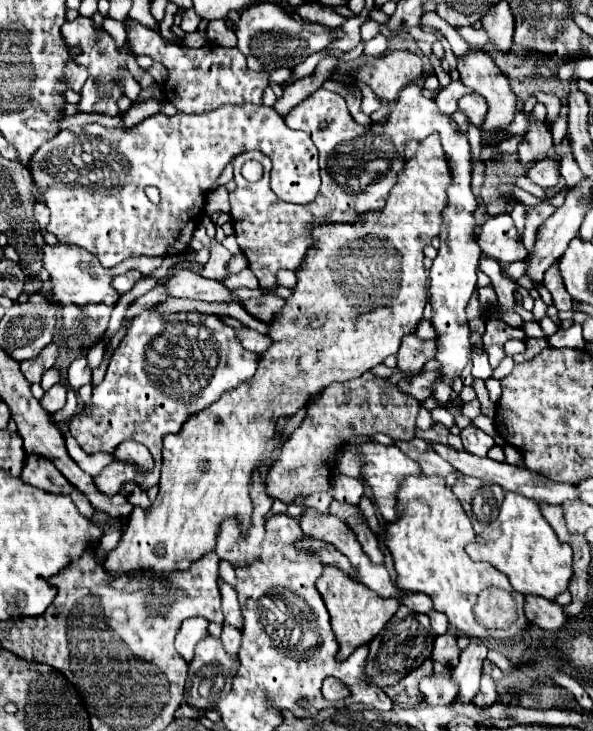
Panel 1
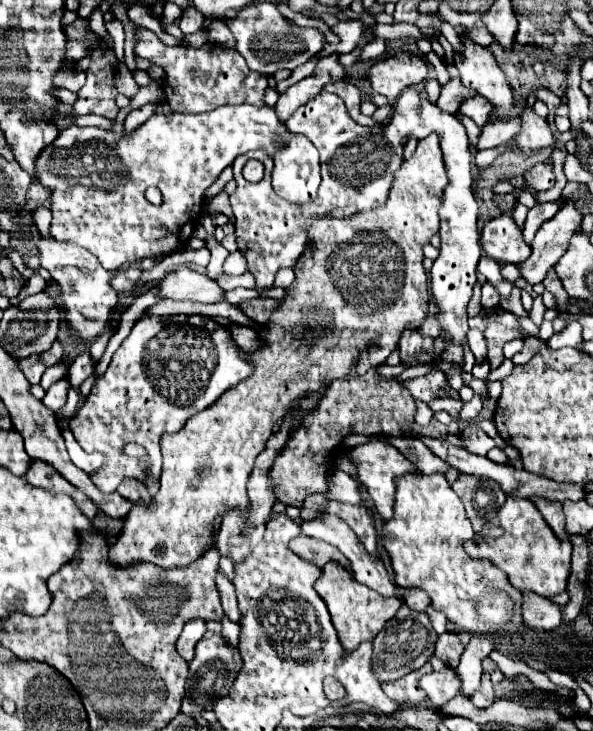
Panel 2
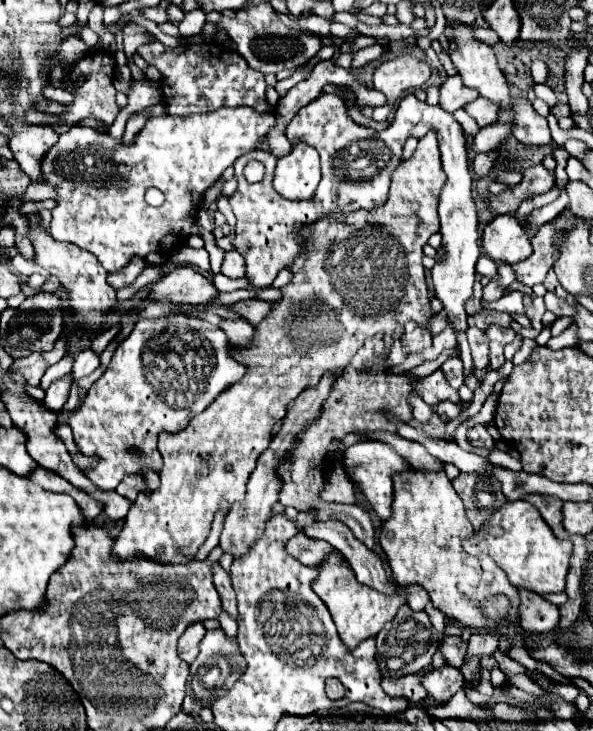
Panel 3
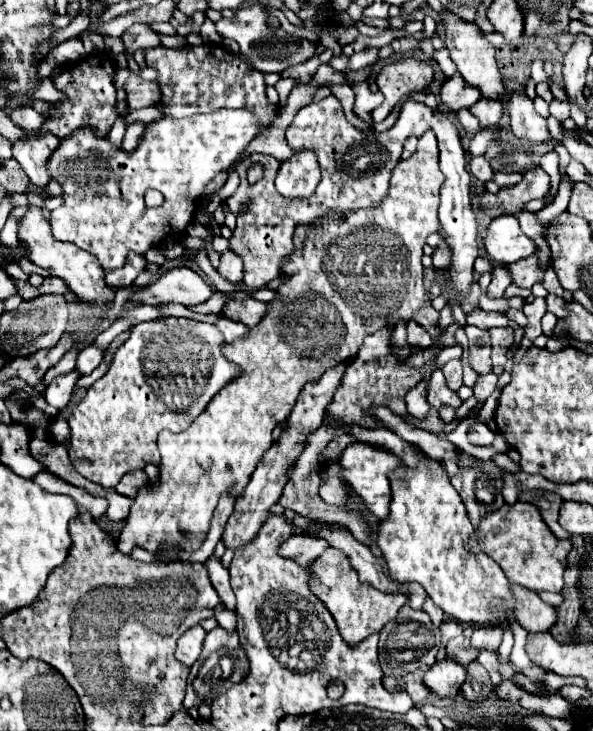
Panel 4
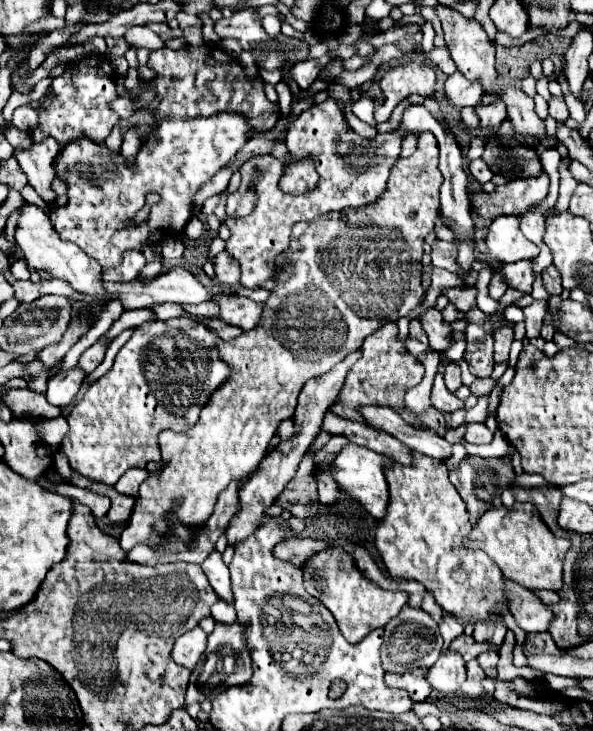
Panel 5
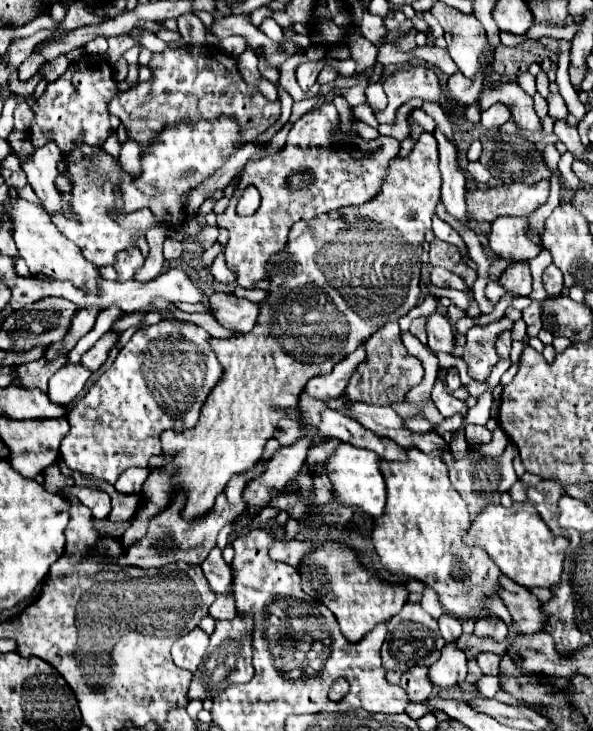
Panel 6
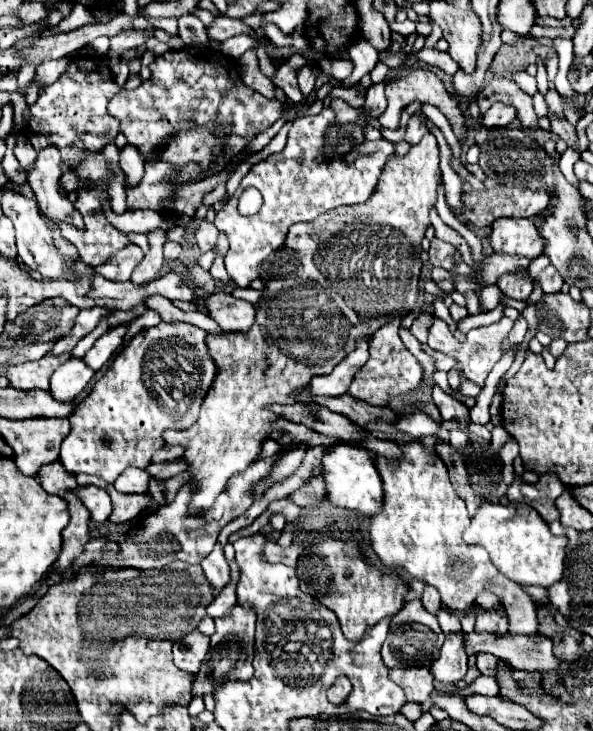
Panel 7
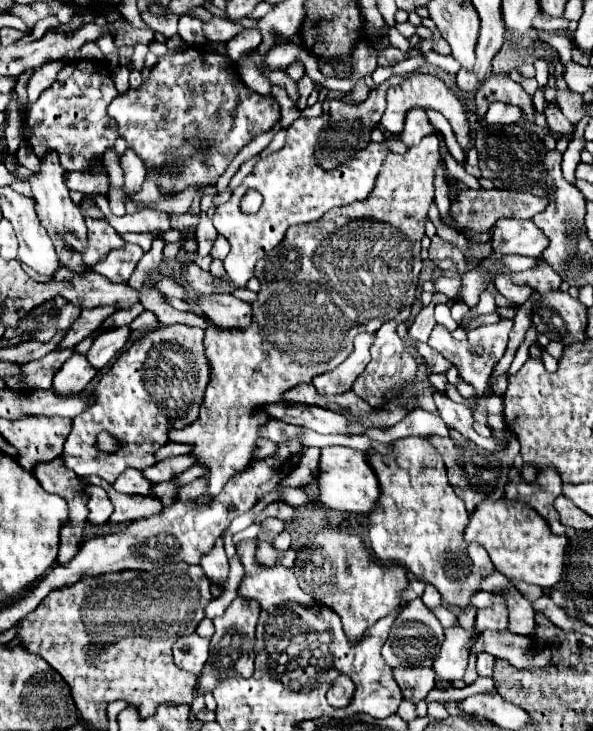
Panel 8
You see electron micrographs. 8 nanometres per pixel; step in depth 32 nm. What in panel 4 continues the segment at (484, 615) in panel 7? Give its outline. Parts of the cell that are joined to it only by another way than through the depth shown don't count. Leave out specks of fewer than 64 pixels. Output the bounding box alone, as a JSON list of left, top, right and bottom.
[472,626,504,650]

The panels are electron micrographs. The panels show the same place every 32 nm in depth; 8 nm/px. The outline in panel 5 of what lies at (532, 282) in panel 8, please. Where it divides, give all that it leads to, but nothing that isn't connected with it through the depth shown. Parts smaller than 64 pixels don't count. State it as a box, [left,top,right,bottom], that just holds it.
[542,274,562,294]

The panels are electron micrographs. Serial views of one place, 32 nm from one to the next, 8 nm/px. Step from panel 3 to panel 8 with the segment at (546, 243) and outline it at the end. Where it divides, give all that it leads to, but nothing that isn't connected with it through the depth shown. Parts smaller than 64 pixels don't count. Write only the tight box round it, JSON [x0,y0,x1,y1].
[494,276,532,306]

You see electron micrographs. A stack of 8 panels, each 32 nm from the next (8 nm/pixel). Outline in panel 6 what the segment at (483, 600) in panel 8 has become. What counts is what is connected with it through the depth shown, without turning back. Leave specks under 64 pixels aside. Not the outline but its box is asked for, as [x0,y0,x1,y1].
[486,596,512,627]

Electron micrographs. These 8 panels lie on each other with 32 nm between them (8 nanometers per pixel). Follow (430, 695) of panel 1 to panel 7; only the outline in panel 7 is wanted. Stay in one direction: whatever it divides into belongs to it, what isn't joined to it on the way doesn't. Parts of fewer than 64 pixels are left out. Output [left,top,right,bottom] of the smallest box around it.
[430,632,468,684]

